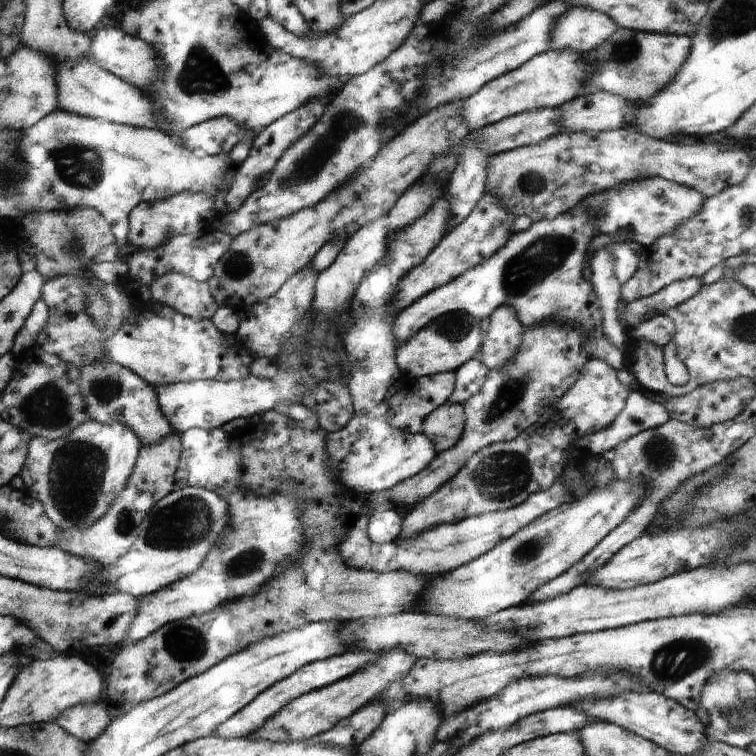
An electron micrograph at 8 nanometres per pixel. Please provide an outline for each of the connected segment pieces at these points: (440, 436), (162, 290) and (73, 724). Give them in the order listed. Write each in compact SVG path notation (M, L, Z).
M444 404L426 418L423 433L435 443L438 452L451 449L463 436L465 410L463 404Z
M172 272L172 274L164 274L164 278L156 278L150 290L156 302L172 306L182 314L188 314L190 318L210 320L218 310L218 306L214 306L212 294L208 292L208 284L196 282L180 272Z
M79 704L64 718L60 718L60 726L68 730L68 734L75 735L82 742L92 742L96 736L100 736L110 722L110 714L102 704Z

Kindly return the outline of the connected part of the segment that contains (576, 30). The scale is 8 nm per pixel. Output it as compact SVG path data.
M572 7L556 26L551 50L574 50L584 54L605 44L616 30L622 28L608 14Z

